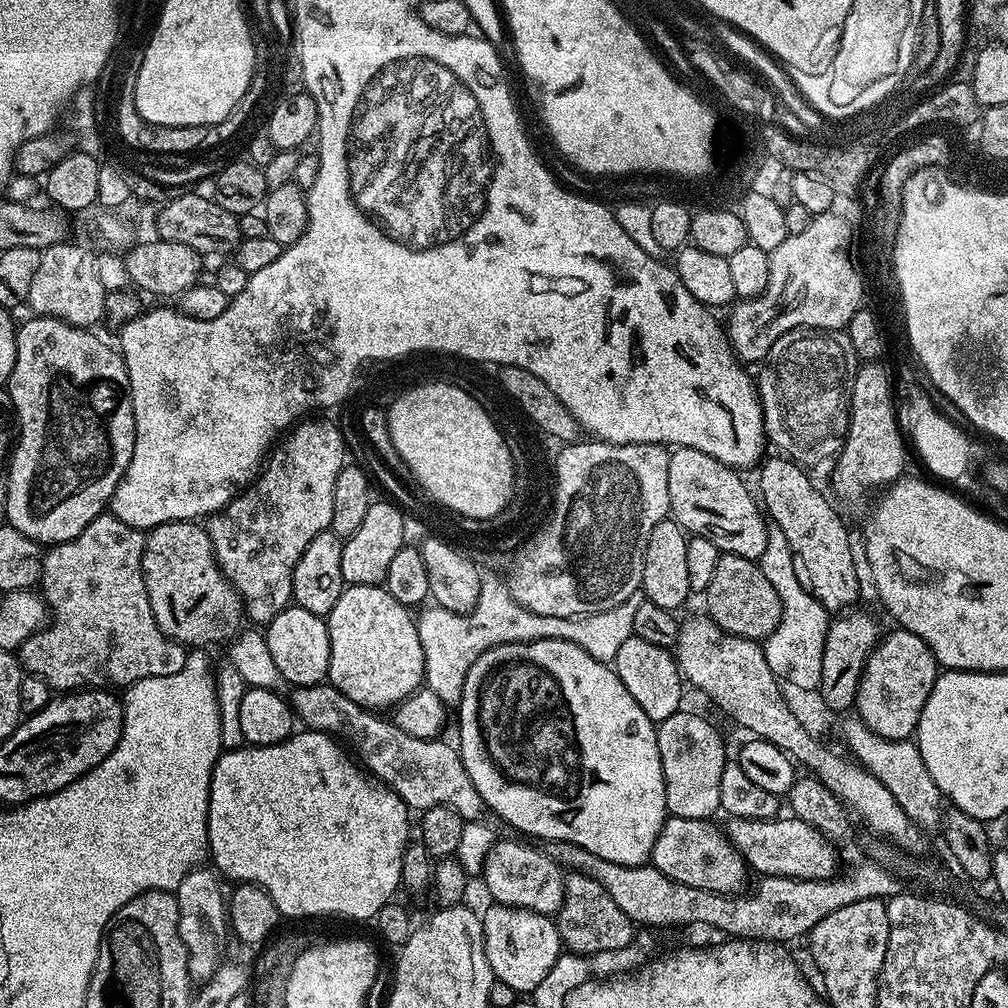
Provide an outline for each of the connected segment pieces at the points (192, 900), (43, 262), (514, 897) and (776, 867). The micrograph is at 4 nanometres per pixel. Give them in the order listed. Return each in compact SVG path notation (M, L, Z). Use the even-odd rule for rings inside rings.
M211 867L193 868L174 890L178 902L180 937L188 951L187 968L197 981L207 982L223 963L222 957L230 941L228 902L226 892L220 889L221 877Z
M65 242L62 244L55 244L54 246L50 246L49 248L43 249L40 253L40 262L38 264L38 270L34 273L34 279L30 281L30 294L28 295L28 299L26 301L27 307L32 307L31 310L35 315L38 316L49 316L50 318L58 318L62 322L66 322L67 324L73 324L76 328L86 328L91 329L92 324L96 324L100 319L104 316L104 297L106 297L106 291L102 286L101 275L99 274L99 262L97 260L97 253L92 253L90 249L83 248L80 244L72 244L73 242Z
M500 838L493 844L484 863L484 888L497 904L534 910L543 916L555 917L564 901L565 869L559 868L544 852L543 847L520 840Z
M791 814L784 815L771 820L734 816L727 821L727 838L738 850L745 865L753 873L760 872L761 877L789 876L799 880L828 880L837 875L837 845L823 836L810 822L802 822Z

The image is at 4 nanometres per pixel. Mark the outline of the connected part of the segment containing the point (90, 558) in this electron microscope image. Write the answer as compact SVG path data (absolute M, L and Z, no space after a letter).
M101 514L82 530L73 540L67 540L62 544L53 545L44 555L43 570L41 572L40 590L49 606L51 620L48 625L40 629L30 637L18 649L18 658L21 665L31 674L40 676L47 681L50 688L58 692L69 692L75 690L119 690L127 689L128 685L138 682L142 678L163 678L165 674L178 674L186 666L188 652L185 645L179 644L178 641L172 640L158 626L154 618L154 610L150 610L150 598L146 594L146 582L142 574L142 554L144 553L145 533L134 526L126 526L117 516L111 514Z

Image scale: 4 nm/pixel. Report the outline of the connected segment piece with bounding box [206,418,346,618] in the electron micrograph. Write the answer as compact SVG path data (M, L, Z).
M312 419L289 431L286 440L292 444L277 443L255 480L226 510L206 520L216 560L240 592L249 617L268 618L293 603L292 571L298 558L319 532L332 527L334 481L346 463L344 436L338 425Z

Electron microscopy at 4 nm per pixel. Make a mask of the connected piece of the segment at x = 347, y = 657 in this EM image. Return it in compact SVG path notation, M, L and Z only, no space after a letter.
M350 584L334 602L334 610L326 617L330 634L330 666L327 683L332 684L346 698L358 702L369 710L391 709L412 695L424 684L424 651L418 638L416 620L411 616L409 605L398 602L388 589L378 584Z

